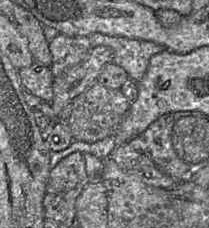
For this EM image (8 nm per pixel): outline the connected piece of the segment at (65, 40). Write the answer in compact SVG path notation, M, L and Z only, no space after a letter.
M58 34L49 42L52 56L50 65L53 76L57 76L64 69L83 61L91 51L88 37L70 37Z

